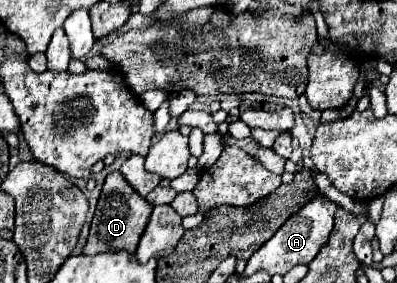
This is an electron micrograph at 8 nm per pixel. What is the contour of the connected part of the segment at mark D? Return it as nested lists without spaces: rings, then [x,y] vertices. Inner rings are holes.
[[[114,171],[106,177],[100,199],[98,199],[98,207],[90,225],[90,237],[88,243],[84,247],[86,255],[96,255],[96,253],[104,253],[104,251],[120,251],[126,249],[130,253],[136,251],[138,243],[140,243],[140,235],[148,223],[148,217],[152,213],[154,207],[148,205],[148,201],[144,197],[140,197],[122,177],[120,171]]]

